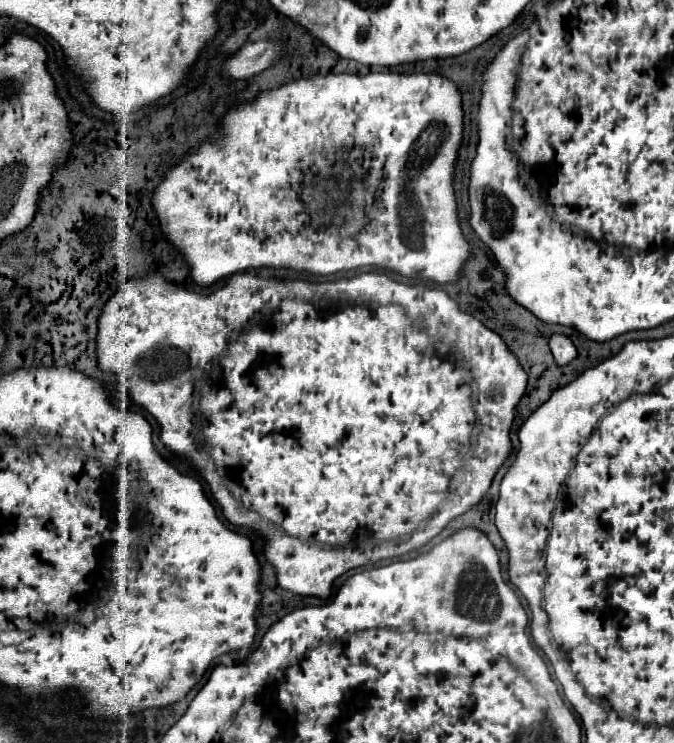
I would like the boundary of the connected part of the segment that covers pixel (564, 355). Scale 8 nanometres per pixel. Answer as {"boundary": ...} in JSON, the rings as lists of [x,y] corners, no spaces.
{"boundary":[[[553,334],[551,340],[549,340],[549,346],[551,346],[551,352],[555,356],[555,362],[559,366],[567,366],[569,362],[573,362],[577,358],[577,348],[573,346],[573,342],[563,336],[563,334]]]}

